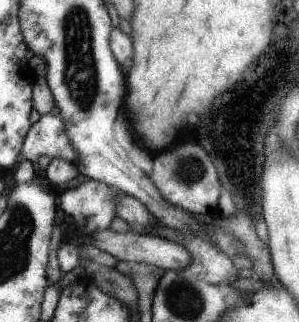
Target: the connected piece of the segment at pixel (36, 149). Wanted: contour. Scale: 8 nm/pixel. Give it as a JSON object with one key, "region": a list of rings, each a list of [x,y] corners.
{"region":[[[50,113],[40,116],[37,122],[30,124],[20,153],[30,162],[45,155],[50,160],[63,160],[73,166],[77,164],[75,150],[65,134],[65,122],[61,120],[61,116],[52,116]]]}

